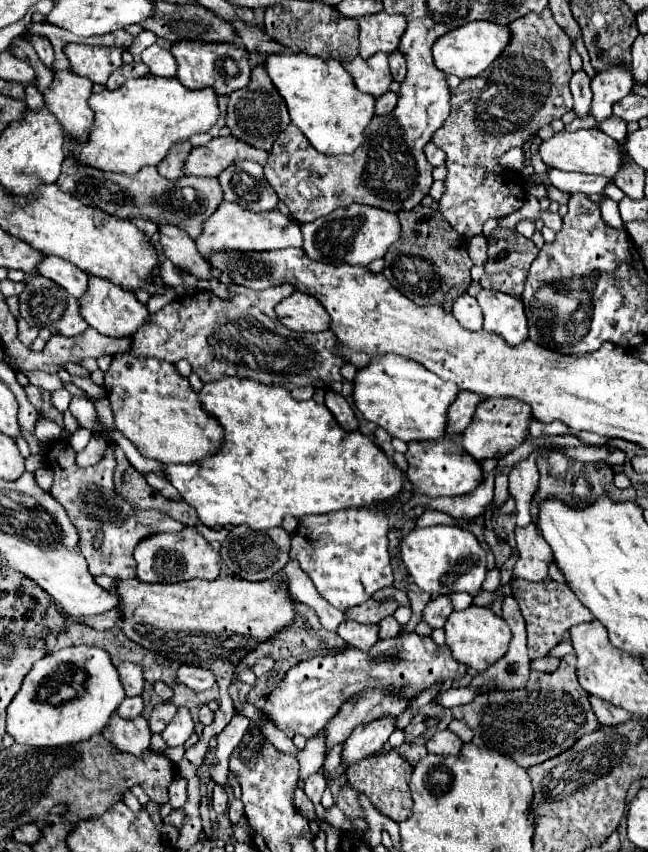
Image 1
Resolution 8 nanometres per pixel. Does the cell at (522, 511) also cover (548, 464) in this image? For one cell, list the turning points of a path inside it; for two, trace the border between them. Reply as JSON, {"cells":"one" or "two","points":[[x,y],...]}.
{"cells":"two","points":[[531,522],[529,506],[533,496],[536,494],[540,478],[536,459],[542,455]]}

